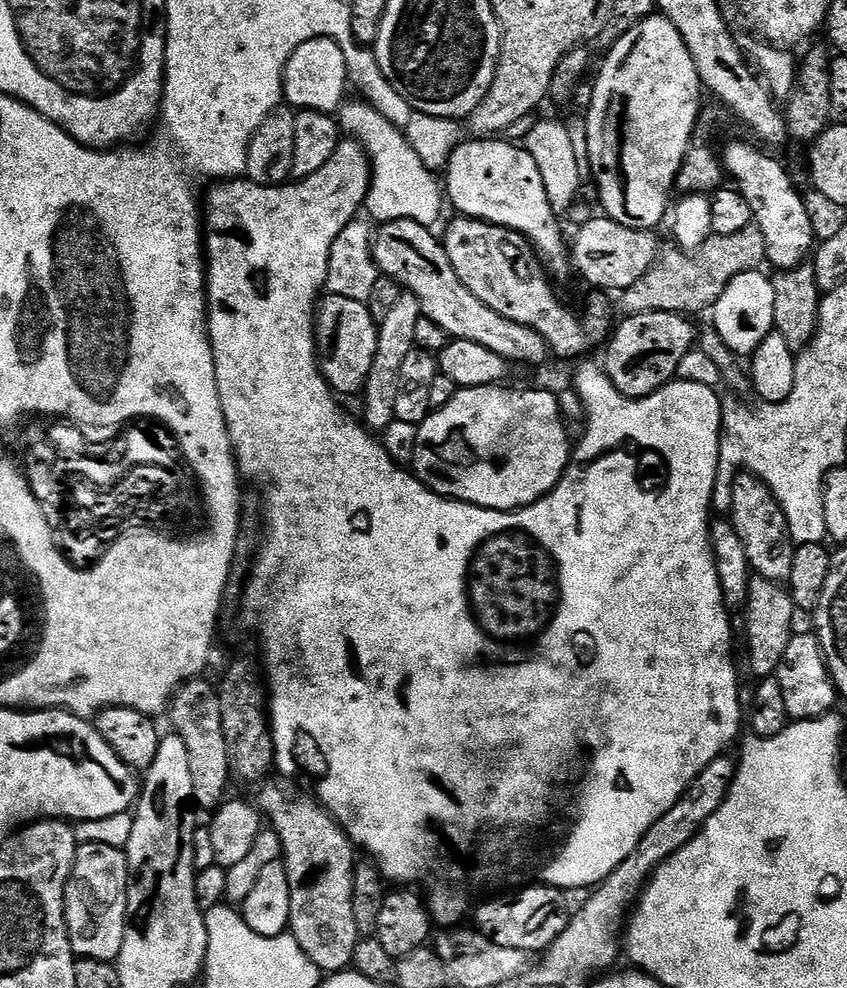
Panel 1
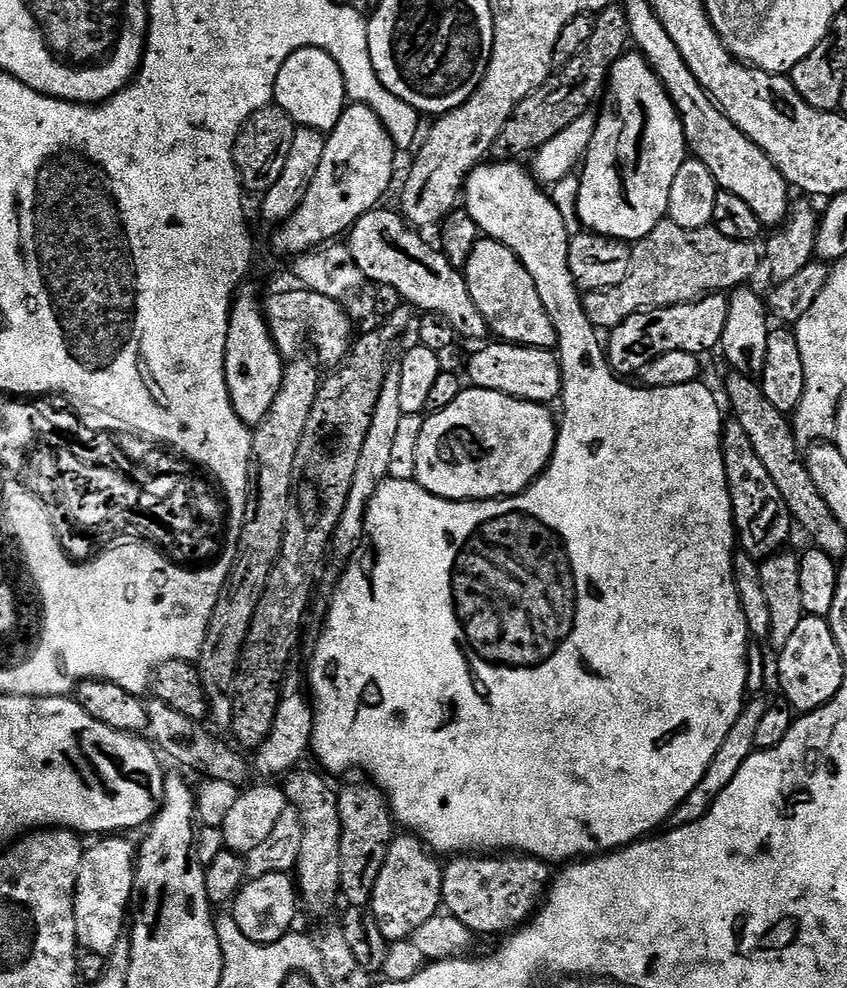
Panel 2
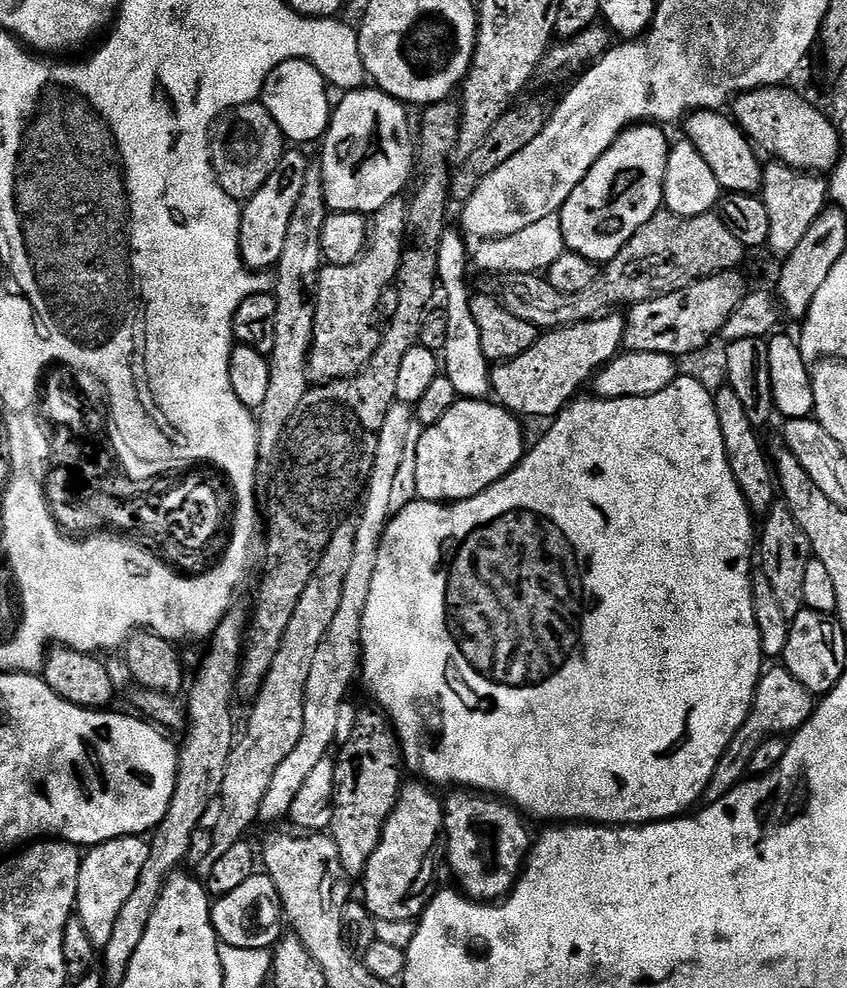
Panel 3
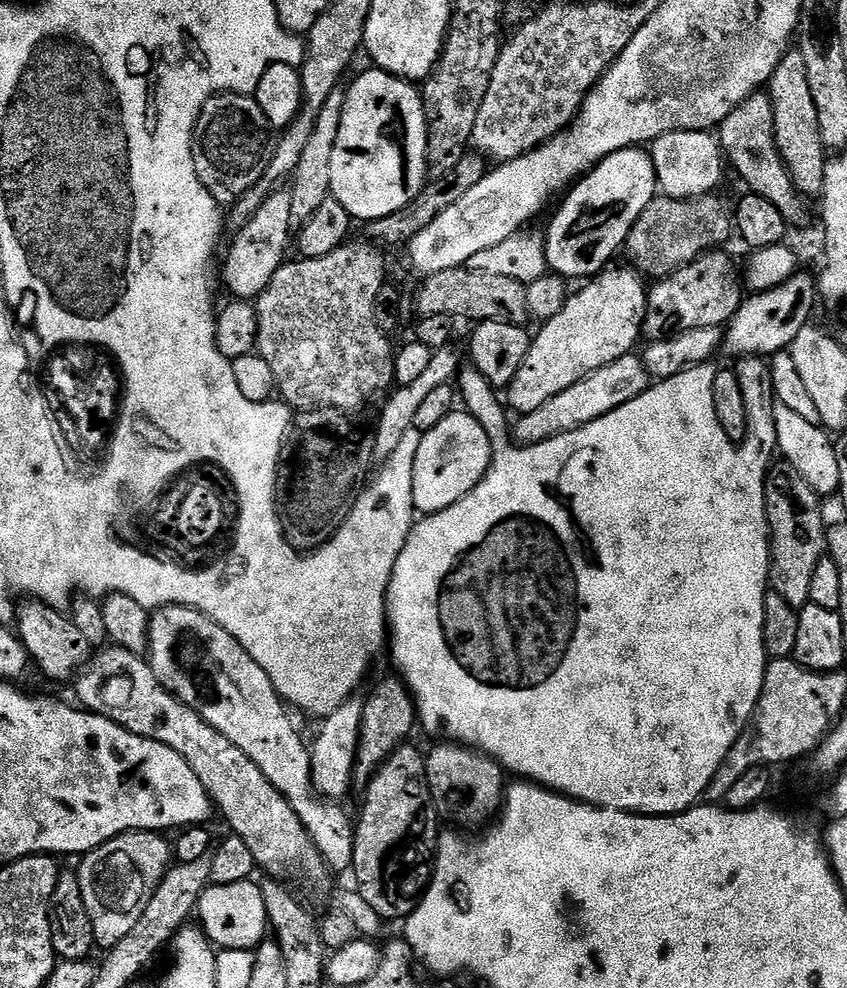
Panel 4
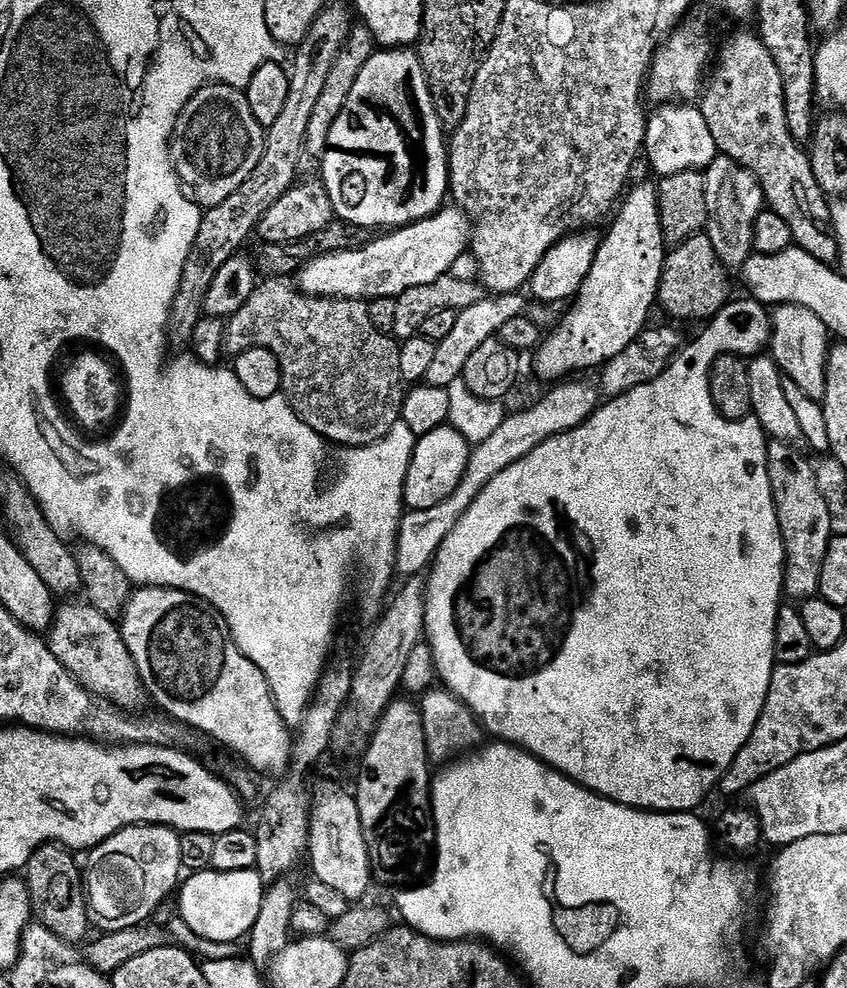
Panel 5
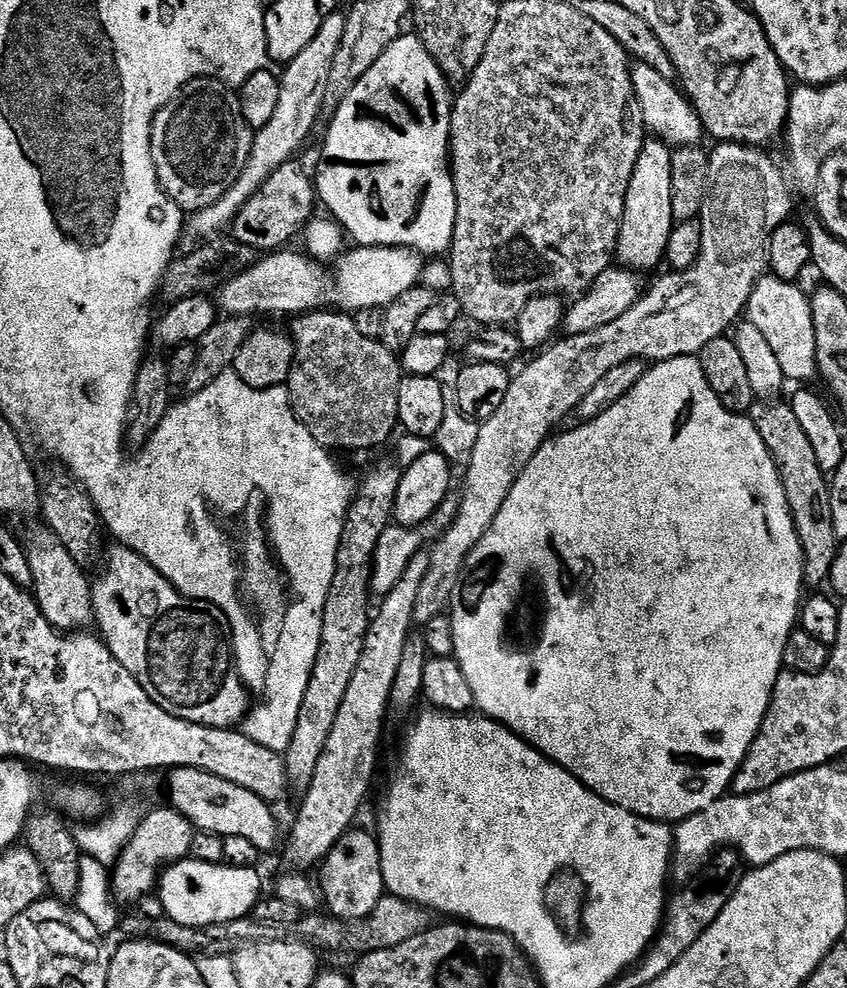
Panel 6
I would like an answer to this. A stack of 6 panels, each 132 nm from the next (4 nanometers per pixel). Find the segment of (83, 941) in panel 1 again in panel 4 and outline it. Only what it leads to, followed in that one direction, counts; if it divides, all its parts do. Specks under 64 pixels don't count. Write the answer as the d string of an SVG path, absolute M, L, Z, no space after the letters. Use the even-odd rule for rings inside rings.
M123 832L81 859L84 861L78 867L78 875L82 902L86 902L94 926L97 949L107 950L122 942L122 937L142 918L145 900L170 867L170 844L162 837L160 832Z

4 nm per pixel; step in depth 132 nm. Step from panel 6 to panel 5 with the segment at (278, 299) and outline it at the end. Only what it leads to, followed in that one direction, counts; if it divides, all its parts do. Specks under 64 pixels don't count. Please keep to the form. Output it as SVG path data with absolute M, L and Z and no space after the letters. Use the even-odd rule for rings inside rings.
M445 207L427 220L419 220L416 224L406 224L402 228L389 231L378 240L371 239L358 250L346 250L326 254L322 258L314 258L298 273L299 291L305 296L330 296L338 300L377 300L378 298L395 298L414 286L426 286L426 282L434 282L439 276L451 273L454 262L470 248L470 221L459 208Z

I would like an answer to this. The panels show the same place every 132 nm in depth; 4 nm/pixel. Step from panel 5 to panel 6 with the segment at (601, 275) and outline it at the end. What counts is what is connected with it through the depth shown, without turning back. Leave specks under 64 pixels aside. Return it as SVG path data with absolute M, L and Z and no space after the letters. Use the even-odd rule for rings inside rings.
M655 138L645 139L642 150L638 154L638 166L634 166L634 174L630 178L630 186L626 190L626 206L624 217L620 227L620 237L616 243L615 259L623 267L633 270L645 270L644 268L656 268L667 257L668 243L674 225L674 209L670 203L670 158L673 149L662 140Z

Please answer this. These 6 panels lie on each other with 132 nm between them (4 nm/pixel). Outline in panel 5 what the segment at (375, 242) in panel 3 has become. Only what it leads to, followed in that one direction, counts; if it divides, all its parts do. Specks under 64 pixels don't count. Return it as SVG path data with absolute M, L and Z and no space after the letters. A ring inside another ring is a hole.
M284 278L265 279L256 287L254 294L250 294L246 306L242 306L242 310L238 310L238 314L228 317L224 329L225 353L229 357L235 358L251 348L270 350L270 354L274 354L274 358L278 358L278 366L282 370L282 395L284 399L298 414L298 418L302 418L302 422L306 422L306 426L310 426L310 430L314 430L329 445L345 444L345 449L351 450L378 443L379 440L383 440L388 435L391 428L397 427L401 423L400 407L404 405L406 388L400 379L400 367L398 366L400 344L389 333L378 331L374 322L370 322L370 310L365 301L338 300L330 296L305 296L303 292L297 290L293 285L292 289L288 284L291 283Z

